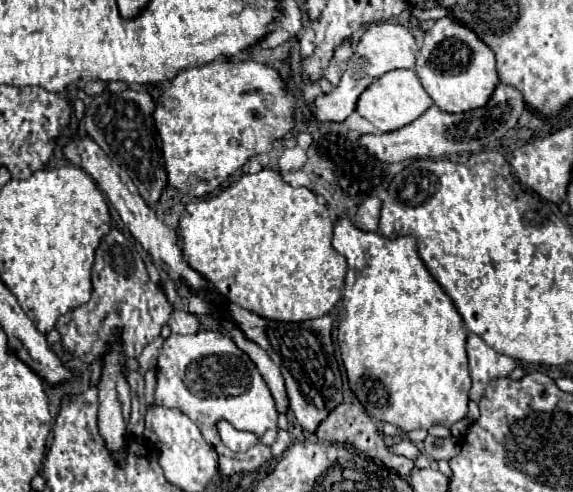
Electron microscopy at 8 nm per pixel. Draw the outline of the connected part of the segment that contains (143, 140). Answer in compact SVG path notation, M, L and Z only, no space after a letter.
M126 88L122 92L104 92L100 96L96 96L90 106L86 108L86 116L84 116L84 124L86 124L86 132L96 140L96 144L132 178L132 182L136 184L140 196L146 200L146 204L150 208L154 208L154 204L160 200L162 190L168 186L168 174L164 170L164 158L162 158L162 142L158 138L158 130L154 124L154 114L156 104L152 100L152 96L146 90L136 90L136 88Z

